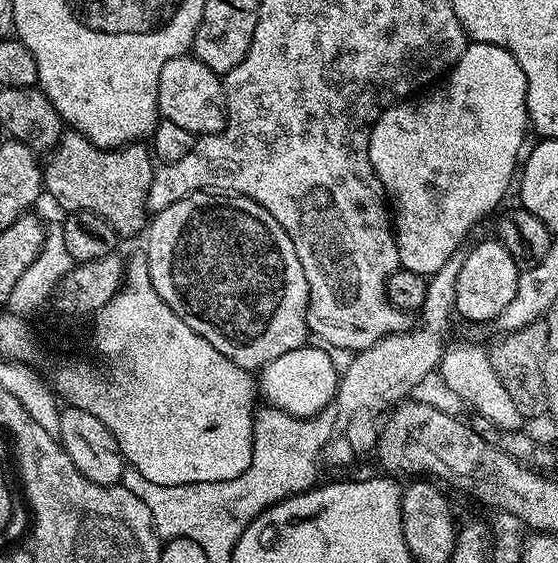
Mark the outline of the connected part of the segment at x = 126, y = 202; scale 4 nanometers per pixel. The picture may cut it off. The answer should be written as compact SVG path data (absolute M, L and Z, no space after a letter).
M69 129L44 160L43 187L63 212L90 211L105 219L118 236L140 236L147 227L154 170L154 156L144 142L129 143L126 147L96 147L90 139Z

